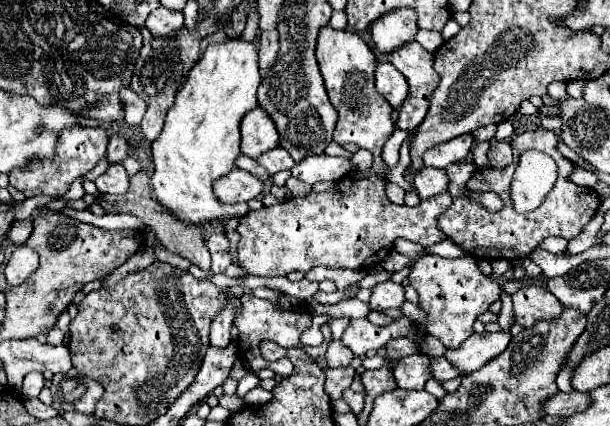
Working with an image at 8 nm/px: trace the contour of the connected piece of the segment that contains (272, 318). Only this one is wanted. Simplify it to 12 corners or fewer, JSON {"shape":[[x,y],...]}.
{"shape":[[242,295],[240,355],[252,373],[272,369],[288,377],[292,363],[266,361],[258,345],[304,347],[308,309],[282,311],[276,303]]}

